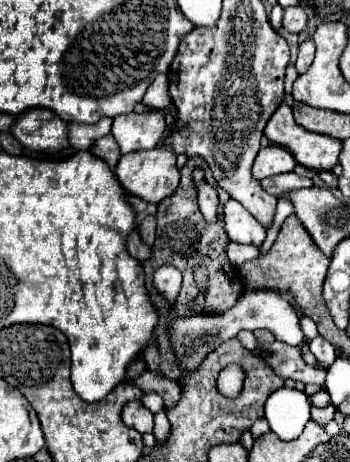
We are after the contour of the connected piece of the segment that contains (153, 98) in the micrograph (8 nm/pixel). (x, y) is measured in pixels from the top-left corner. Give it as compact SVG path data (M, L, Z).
M161 75L153 81L153 85L147 89L143 105L151 111L171 111L171 97L167 89L167 75Z

